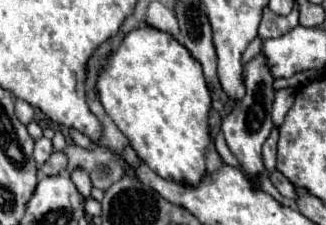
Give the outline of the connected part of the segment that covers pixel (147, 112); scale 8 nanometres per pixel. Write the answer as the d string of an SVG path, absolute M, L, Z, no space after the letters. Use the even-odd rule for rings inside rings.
M143 26L131 30L119 48L111 52L97 76L97 92L105 112L129 138L137 156L161 178L197 184L205 176L205 148L209 144L211 96L203 78L201 64L169 32Z

